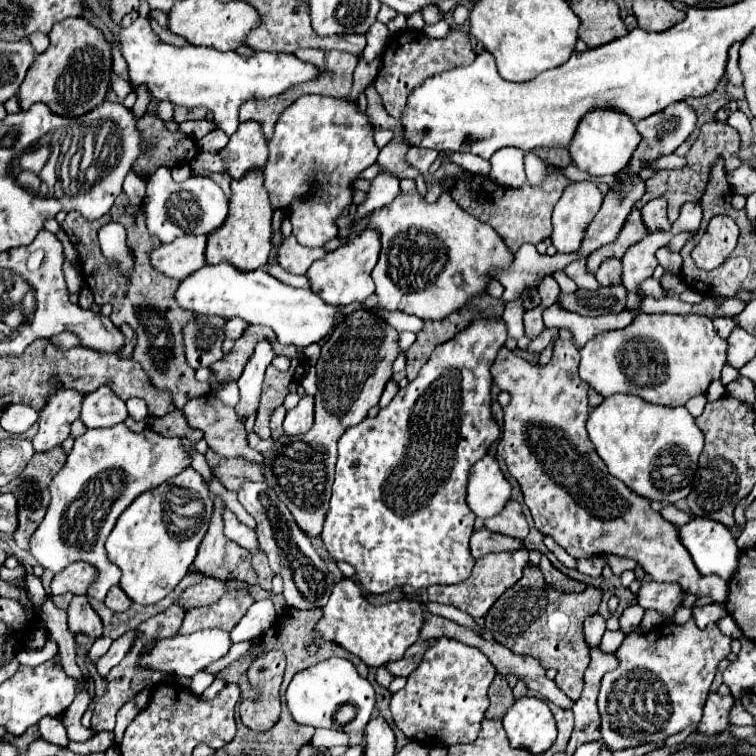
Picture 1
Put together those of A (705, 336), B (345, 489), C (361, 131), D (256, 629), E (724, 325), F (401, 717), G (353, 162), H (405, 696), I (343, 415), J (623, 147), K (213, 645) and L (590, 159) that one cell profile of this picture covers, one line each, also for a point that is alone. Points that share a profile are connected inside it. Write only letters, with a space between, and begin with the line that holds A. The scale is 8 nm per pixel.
A
B
C G
D
E
F H
I
J L
K

